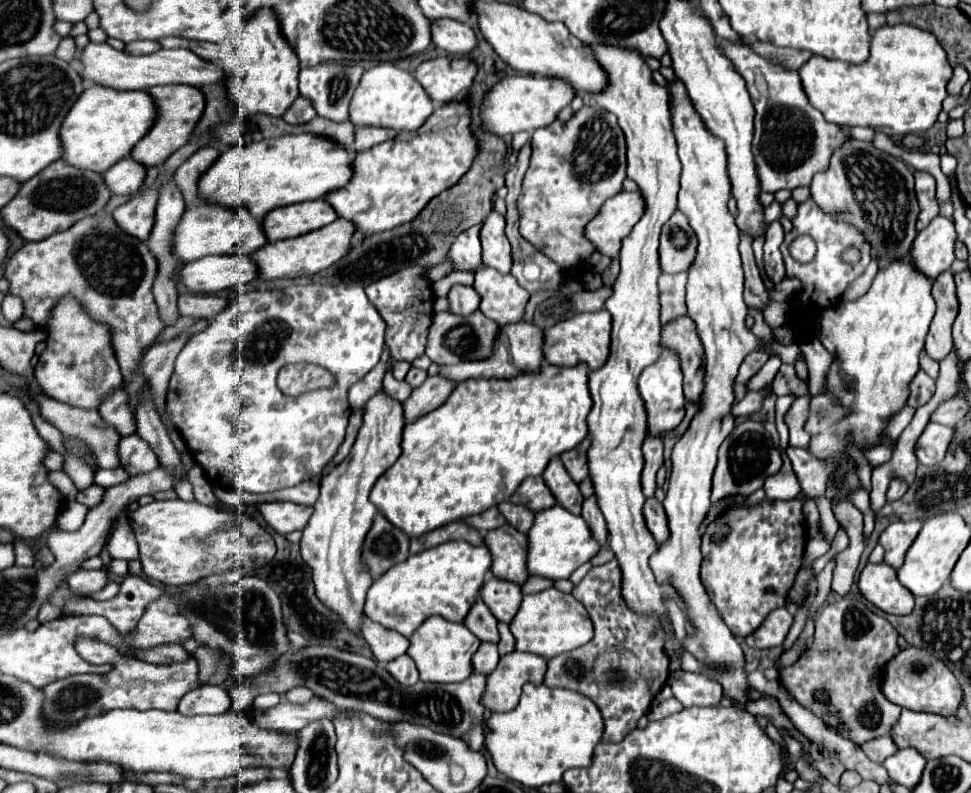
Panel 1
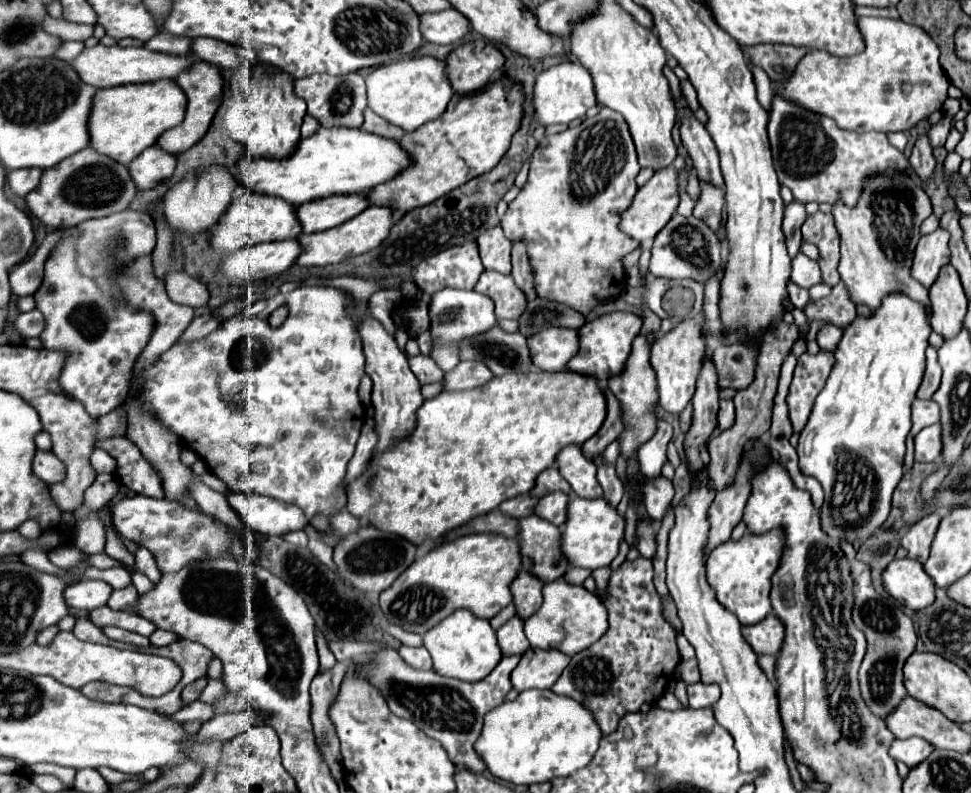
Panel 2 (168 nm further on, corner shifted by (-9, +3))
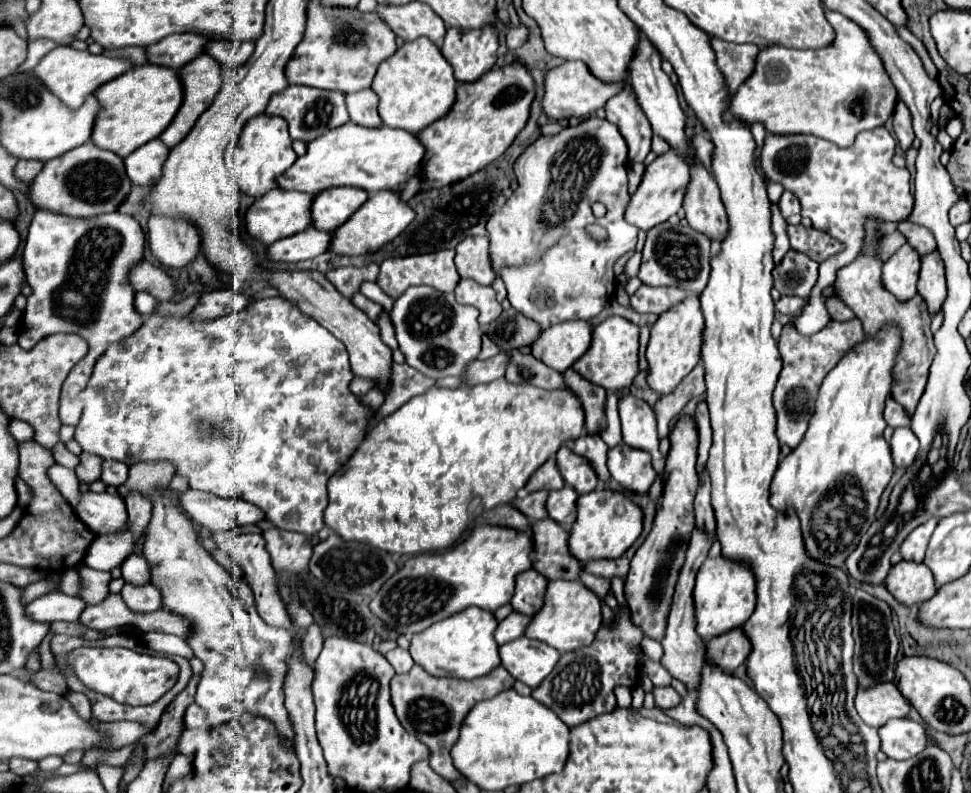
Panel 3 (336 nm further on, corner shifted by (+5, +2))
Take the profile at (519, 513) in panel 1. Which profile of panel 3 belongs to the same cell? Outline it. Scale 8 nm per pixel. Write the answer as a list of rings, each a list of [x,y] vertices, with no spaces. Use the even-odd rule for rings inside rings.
[[[564,486],[562,490],[552,490],[548,492],[548,500],[546,500],[546,512],[548,516],[562,524],[564,528],[570,528],[572,522],[576,520],[576,498],[578,494]]]

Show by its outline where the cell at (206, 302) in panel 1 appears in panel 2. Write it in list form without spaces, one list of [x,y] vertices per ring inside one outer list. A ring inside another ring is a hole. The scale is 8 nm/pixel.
[[[170,271],[164,277],[166,293],[174,303],[190,305],[190,307],[202,307],[208,303],[208,289],[198,279],[190,277],[184,271]]]

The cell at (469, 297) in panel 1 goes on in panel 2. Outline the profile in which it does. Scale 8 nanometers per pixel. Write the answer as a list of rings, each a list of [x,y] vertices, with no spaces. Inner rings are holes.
[[[446,287],[432,295],[428,305],[428,317],[430,317],[428,331],[432,337],[432,349],[428,355],[444,373],[452,371],[460,363],[460,343],[464,339],[472,339],[480,333],[486,333],[496,325],[494,303],[490,303],[490,297],[478,295],[476,291],[462,291],[452,287]]]

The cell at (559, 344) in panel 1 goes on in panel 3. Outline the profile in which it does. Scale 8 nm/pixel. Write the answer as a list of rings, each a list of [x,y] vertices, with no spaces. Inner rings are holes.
[[[620,316],[606,318],[594,328],[588,352],[580,356],[572,368],[586,380],[612,392],[630,386],[634,376],[638,374],[638,326]]]

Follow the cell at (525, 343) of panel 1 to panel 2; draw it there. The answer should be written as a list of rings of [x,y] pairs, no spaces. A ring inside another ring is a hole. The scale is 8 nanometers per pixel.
[[[550,327],[546,331],[540,331],[538,335],[528,339],[528,347],[534,359],[534,365],[542,371],[564,371],[568,367],[568,361],[578,353],[578,331],[576,329],[564,329],[564,327]]]

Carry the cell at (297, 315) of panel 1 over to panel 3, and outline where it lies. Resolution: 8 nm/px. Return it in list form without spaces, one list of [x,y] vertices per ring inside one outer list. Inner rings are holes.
[[[276,296],[276,298],[262,298],[262,300],[254,300],[252,304],[248,304],[242,312],[234,312],[234,314],[226,314],[222,318],[216,318],[216,320],[210,320],[210,322],[198,322],[190,316],[184,316],[184,318],[164,318],[164,316],[148,316],[142,324],[142,328],[138,332],[134,332],[130,338],[118,342],[118,344],[112,344],[102,356],[100,360],[96,362],[94,366],[94,374],[88,382],[88,388],[86,388],[86,400],[84,400],[84,414],[80,418],[80,424],[76,426],[76,434],[74,434],[74,440],[82,446],[84,452],[92,452],[100,458],[114,458],[114,460],[120,460],[128,466],[136,464],[136,462],[144,462],[144,460],[170,460],[176,464],[176,474],[182,474],[188,478],[190,482],[190,488],[194,490],[202,490],[202,492],[210,492],[210,494],[216,494],[216,496],[222,496],[222,498],[242,498],[242,500],[248,500],[256,506],[260,506],[264,512],[266,512],[266,520],[270,520],[276,528],[282,528],[282,530],[292,530],[292,532],[302,532],[306,536],[312,536],[316,532],[322,530],[324,526],[324,510],[328,506],[328,496],[326,496],[326,482],[330,480],[330,476],[334,472],[338,472],[338,468],[342,468],[348,458],[352,456],[352,452],[360,446],[360,442],[364,440],[366,436],[366,428],[368,428],[368,422],[370,422],[370,416],[372,416],[372,410],[370,408],[364,408],[360,404],[360,398],[356,398],[350,390],[348,390],[348,384],[352,380],[352,372],[350,372],[350,364],[348,364],[348,352],[344,348],[344,344],[340,344],[340,340],[336,340],[326,328],[320,328],[320,324],[316,324],[316,320],[312,320],[310,316],[304,316],[304,312],[300,312],[300,308],[296,308],[296,304],[288,304],[288,300],[284,300],[284,296]]]

